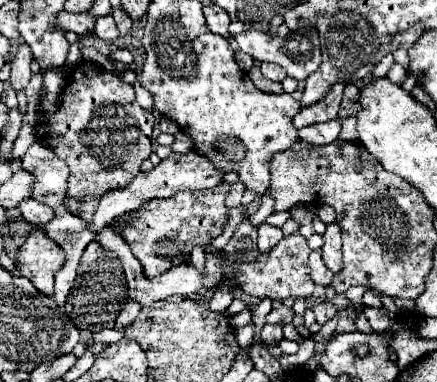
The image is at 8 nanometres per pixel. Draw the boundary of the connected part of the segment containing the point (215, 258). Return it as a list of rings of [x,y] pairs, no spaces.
[[[109,226],[101,228],[97,234],[95,234],[95,240],[101,244],[101,248],[117,254],[117,258],[121,260],[121,266],[123,266],[123,272],[125,272],[125,278],[127,278],[127,284],[129,284],[129,296],[133,300],[137,300],[141,306],[151,306],[153,302],[157,300],[165,300],[167,296],[173,296],[173,294],[183,294],[183,296],[189,296],[189,294],[197,294],[201,288],[207,288],[207,290],[213,290],[217,288],[217,284],[221,284],[225,280],[223,272],[221,272],[221,264],[223,264],[223,256],[219,248],[213,248],[213,246],[207,246],[205,248],[205,272],[201,274],[193,264],[179,264],[177,268],[171,268],[169,272],[157,276],[157,278],[147,278],[141,270],[141,264],[139,260],[133,256],[133,252],[129,250],[129,246],[125,244],[125,240],[115,232],[111,230]]]

